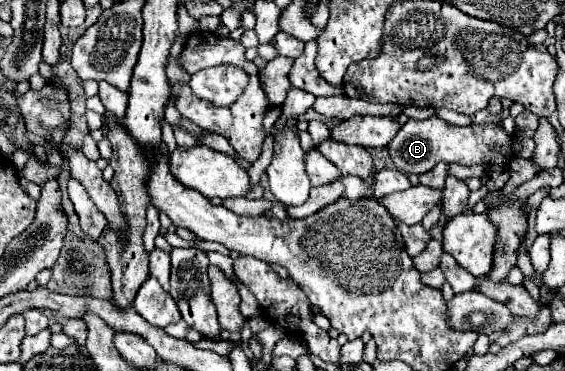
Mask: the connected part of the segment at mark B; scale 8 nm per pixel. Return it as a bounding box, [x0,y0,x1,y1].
[388,117,512,175]

